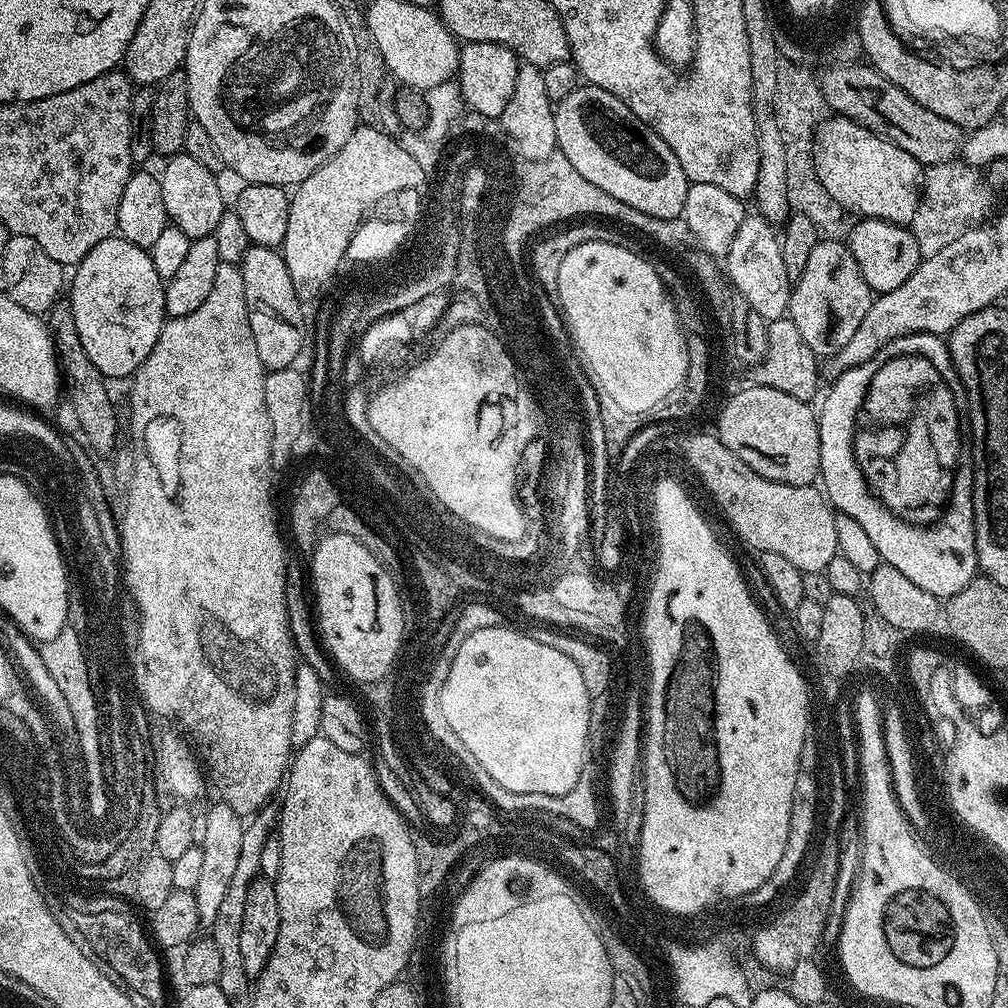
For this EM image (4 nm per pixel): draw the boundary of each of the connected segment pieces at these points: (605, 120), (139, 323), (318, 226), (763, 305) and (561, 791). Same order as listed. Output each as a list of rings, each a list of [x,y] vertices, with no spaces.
[[[584,82],[574,94],[559,100],[555,109],[554,123],[560,131],[564,151],[584,176],[608,189],[626,206],[642,210],[642,214],[667,220],[683,217],[688,175],[664,139],[647,128],[624,101],[610,94],[610,90]]]
[[[114,234],[86,258],[82,258],[80,264],[75,265],[73,274],[70,276],[70,291],[67,293],[67,303],[72,310],[74,326],[78,330],[78,338],[82,338],[82,347],[90,362],[98,366],[103,372],[133,372],[146,362],[150,350],[154,350],[154,342],[158,342],[158,334],[162,334],[162,326],[166,319],[164,311],[164,281],[161,280],[158,270],[154,270],[154,262],[148,256],[145,249],[134,246],[134,242],[125,240],[123,236]]]
[[[358,126],[354,134],[346,138],[346,146],[342,146],[338,154],[334,154],[322,167],[314,170],[310,178],[295,185],[288,202],[288,229],[282,245],[286,270],[290,270],[290,278],[297,282],[327,281],[337,271],[338,266],[345,263],[345,248],[350,246],[355,231],[379,200],[387,201],[400,190],[411,193],[413,190],[423,189],[420,188],[424,184],[423,166],[416,161],[415,154],[407,152],[398,141],[400,140],[381,131],[379,127]]]
[[[759,214],[745,215],[742,226],[738,226],[738,234],[734,234],[734,242],[730,242],[726,263],[727,283],[736,287],[740,295],[737,297],[751,311],[765,322],[783,320],[788,316],[794,281],[786,274],[780,236],[770,221]]]
[[[497,626],[470,634],[458,646],[458,654],[454,654],[446,671],[448,677],[441,688],[441,708],[446,722],[498,786],[506,786],[514,794],[562,796],[574,790],[586,767],[584,751],[590,742],[591,716],[582,673],[570,658],[536,642],[529,633]]]

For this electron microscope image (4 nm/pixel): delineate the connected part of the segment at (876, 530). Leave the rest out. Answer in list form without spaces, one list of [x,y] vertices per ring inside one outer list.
[[[915,332],[909,336],[899,336],[897,340],[891,340],[886,346],[882,346],[882,350],[878,350],[878,354],[874,354],[874,358],[870,358],[866,362],[862,362],[858,366],[854,366],[850,370],[839,373],[835,377],[836,380],[832,384],[832,389],[828,392],[828,397],[824,400],[824,405],[818,408],[818,419],[820,422],[820,474],[819,479],[822,481],[822,491],[828,497],[829,504],[832,505],[836,512],[846,514],[850,518],[854,518],[854,522],[858,522],[862,526],[862,530],[866,530],[866,534],[870,538],[870,542],[874,542],[874,546],[878,546],[878,554],[881,561],[890,566],[894,566],[894,570],[902,570],[902,574],[906,574],[906,578],[910,578],[910,582],[914,582],[914,586],[922,586],[922,590],[930,590],[930,594],[934,594],[937,598],[947,598],[958,594],[958,590],[968,587],[968,583],[977,575],[976,567],[976,547],[974,546],[974,502],[972,501],[972,450],[967,443],[960,441],[960,428],[966,424],[966,401],[964,393],[960,386],[960,376],[956,372],[956,367],[952,364],[952,359],[948,353],[947,343],[941,337],[931,336],[928,332]]]

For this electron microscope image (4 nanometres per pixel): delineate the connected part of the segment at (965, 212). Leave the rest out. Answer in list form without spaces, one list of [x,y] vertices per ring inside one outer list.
[[[957,161],[927,165],[921,177],[918,210],[910,225],[921,257],[935,256],[951,242],[956,242],[968,229],[979,225],[985,219],[985,209],[990,204],[988,195],[987,184],[979,169]]]

